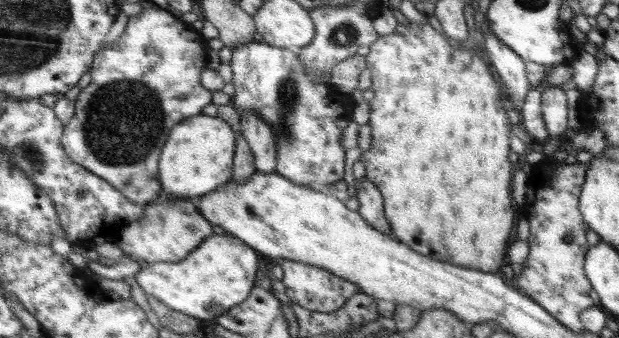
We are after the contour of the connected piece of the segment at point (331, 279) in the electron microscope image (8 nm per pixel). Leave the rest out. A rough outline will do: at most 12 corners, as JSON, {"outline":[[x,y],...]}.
{"outline":[[279,260],[292,303],[331,313],[357,292],[329,270]]}

